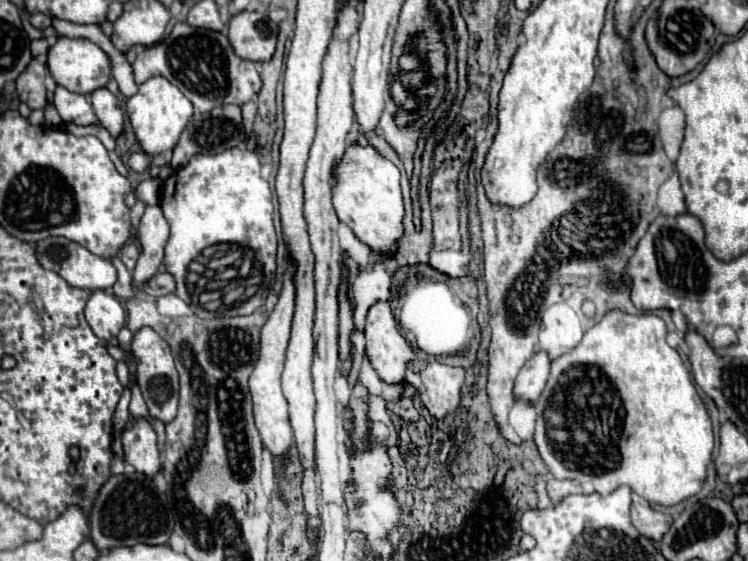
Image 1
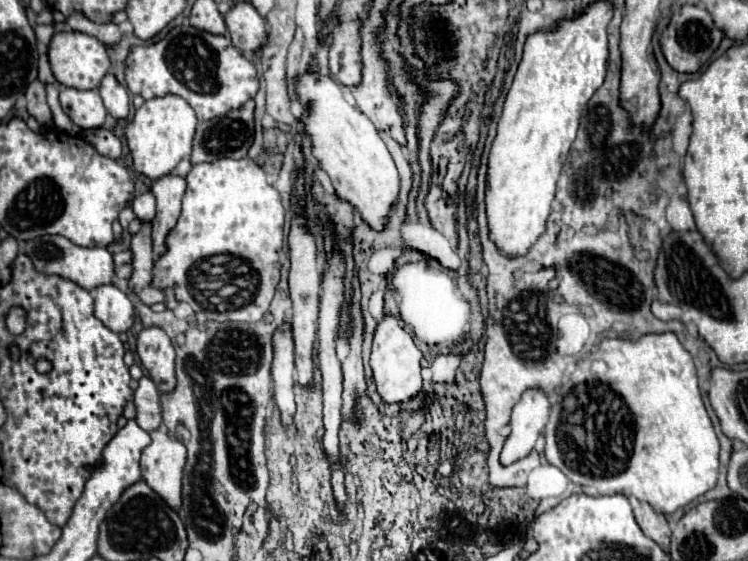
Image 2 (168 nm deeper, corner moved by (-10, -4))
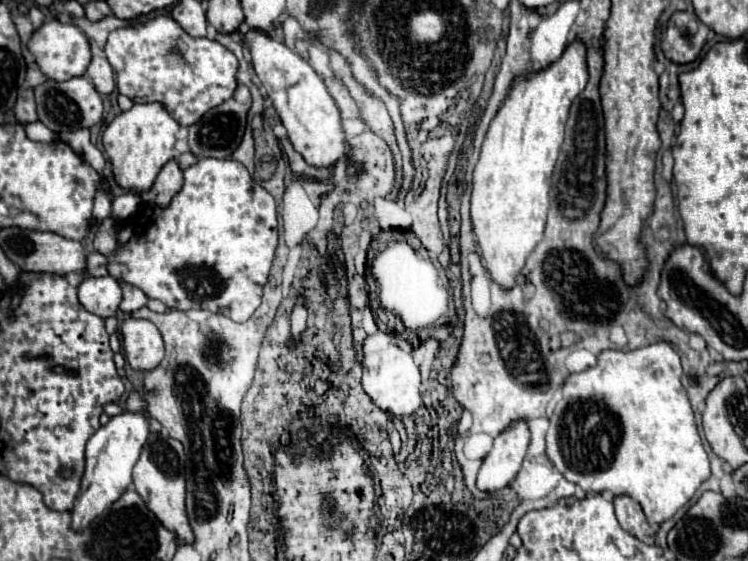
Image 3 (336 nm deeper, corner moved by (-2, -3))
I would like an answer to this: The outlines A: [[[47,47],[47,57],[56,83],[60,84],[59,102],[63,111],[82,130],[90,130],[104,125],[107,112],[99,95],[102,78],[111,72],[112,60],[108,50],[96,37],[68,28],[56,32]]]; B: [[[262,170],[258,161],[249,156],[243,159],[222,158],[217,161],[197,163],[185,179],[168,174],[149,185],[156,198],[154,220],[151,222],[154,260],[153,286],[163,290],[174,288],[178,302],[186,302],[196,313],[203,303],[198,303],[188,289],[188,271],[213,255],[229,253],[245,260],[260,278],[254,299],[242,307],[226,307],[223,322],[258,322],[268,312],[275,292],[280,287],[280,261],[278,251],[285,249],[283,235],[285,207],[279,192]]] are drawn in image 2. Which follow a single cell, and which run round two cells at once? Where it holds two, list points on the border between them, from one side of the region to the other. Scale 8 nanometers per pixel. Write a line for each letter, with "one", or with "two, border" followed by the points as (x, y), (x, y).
A: two, border (61, 86), (65, 85), (80, 89), (97, 88)
B: two, border (185, 179), (185, 190), (180, 202), (178, 220), (167, 234), (165, 253), (155, 258)

